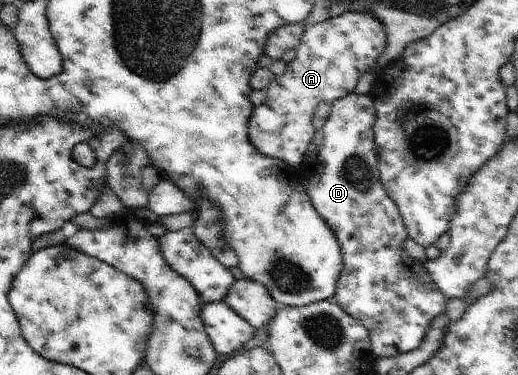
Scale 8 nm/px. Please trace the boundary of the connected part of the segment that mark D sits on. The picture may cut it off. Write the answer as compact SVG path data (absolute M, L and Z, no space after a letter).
M354 92L334 100L327 121L312 137L302 167L306 175L306 191L312 204L336 234L342 250L344 268L330 300L337 302L342 310L366 328L370 334L372 352L380 358L395 357L418 348L430 330L430 322L444 312L447 296L428 276L424 263L412 258L404 250L404 242L409 238L406 225L398 206L390 200L379 180L378 151L372 130L374 120L376 108L368 95Z

